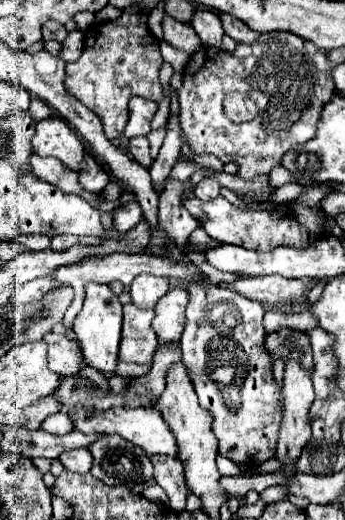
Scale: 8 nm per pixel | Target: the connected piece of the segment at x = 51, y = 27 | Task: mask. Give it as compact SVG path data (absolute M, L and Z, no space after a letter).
M50 21L50 23L44 23L42 35L44 35L44 41L50 41L50 39L54 39L54 41L64 41L66 35L68 35L68 31L66 31L64 25Z

